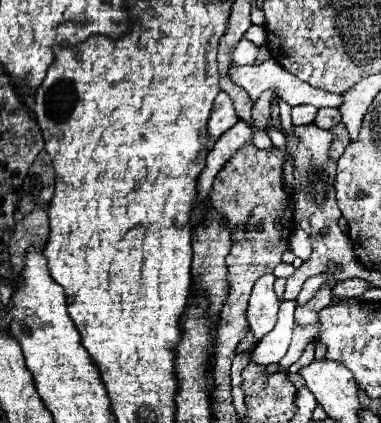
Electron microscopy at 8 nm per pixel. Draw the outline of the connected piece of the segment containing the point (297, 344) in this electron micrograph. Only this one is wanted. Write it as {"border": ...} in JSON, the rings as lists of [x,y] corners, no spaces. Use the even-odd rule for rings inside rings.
{"border":[[[295,326],[295,332],[293,332],[293,340],[291,340],[291,346],[287,350],[287,356],[279,362],[281,364],[281,370],[283,368],[289,368],[293,362],[299,360],[303,348],[311,342],[311,340],[317,340],[319,336],[319,326]]]}

